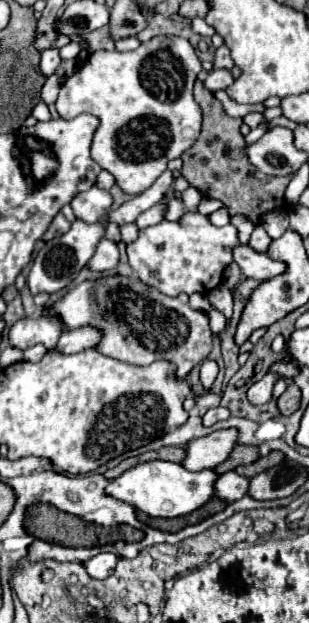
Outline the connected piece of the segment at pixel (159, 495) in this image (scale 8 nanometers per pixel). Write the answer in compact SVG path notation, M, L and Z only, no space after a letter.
M144 461L112 479L106 487L106 495L132 505L134 509L150 517L180 517L196 511L214 495L216 473L206 469L198 473L186 471L180 463L170 461Z

